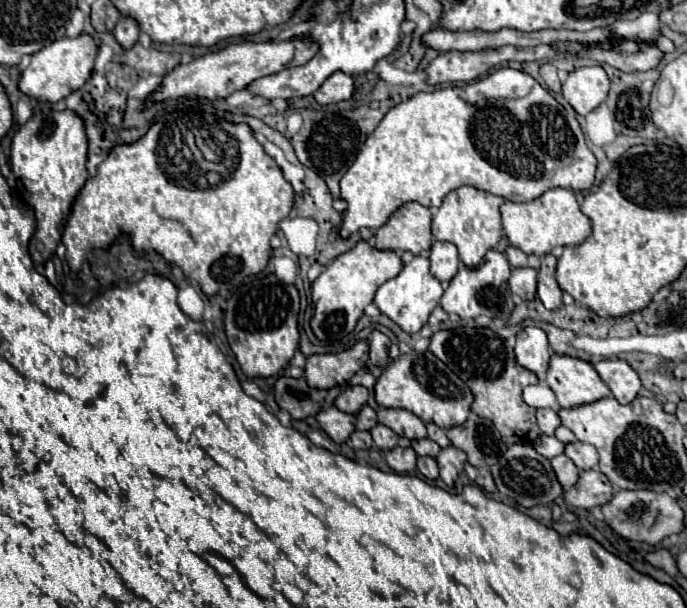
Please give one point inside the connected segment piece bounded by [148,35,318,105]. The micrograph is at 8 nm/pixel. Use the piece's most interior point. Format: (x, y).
(219, 74)

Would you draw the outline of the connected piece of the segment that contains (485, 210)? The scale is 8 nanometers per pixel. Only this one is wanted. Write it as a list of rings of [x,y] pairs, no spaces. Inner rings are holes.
[[[462,185],[450,191],[442,205],[432,215],[432,235],[438,241],[450,241],[458,247],[458,255],[466,267],[476,267],[488,249],[494,249],[502,237],[502,221],[498,207],[504,203],[502,197]]]

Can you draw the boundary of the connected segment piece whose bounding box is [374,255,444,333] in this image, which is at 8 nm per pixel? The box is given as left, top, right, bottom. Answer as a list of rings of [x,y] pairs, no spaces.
[[[416,255],[408,265],[404,265],[404,269],[396,277],[386,281],[376,291],[374,303],[378,305],[378,309],[384,315],[388,315],[394,323],[398,323],[406,333],[418,333],[426,325],[432,309],[440,303],[442,293],[444,293],[444,289],[442,289],[440,281],[430,273],[428,257]]]

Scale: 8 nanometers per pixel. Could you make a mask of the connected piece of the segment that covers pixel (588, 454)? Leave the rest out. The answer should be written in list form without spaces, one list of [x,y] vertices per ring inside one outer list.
[[[574,441],[574,443],[568,443],[568,445],[566,445],[564,453],[566,453],[566,457],[570,457],[570,459],[574,461],[574,465],[576,465],[580,471],[596,469],[596,467],[598,467],[598,453],[596,453],[594,445]]]

